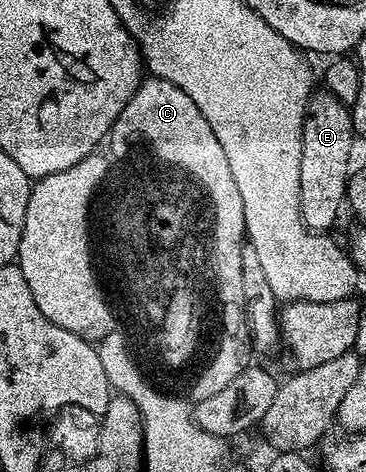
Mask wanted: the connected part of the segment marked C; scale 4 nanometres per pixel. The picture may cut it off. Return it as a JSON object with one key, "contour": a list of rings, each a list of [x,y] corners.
{"contour":[[[152,76],[137,85],[137,91],[131,100],[127,100],[123,112],[119,112],[109,130],[107,146],[113,149],[112,157],[121,160],[128,155],[125,153],[129,146],[137,146],[140,142],[146,142],[153,149],[154,159],[177,167],[194,182],[209,186],[209,194],[213,194],[213,202],[217,202],[217,242],[213,242],[213,254],[217,257],[217,278],[221,278],[219,289],[223,296],[225,343],[221,345],[221,354],[217,354],[217,362],[209,366],[209,374],[205,374],[201,386],[197,386],[198,403],[227,388],[227,384],[231,384],[231,380],[235,380],[235,376],[239,376],[251,362],[249,317],[245,314],[243,296],[243,248],[247,244],[243,200],[239,197],[235,176],[231,176],[231,164],[227,164],[227,155],[223,153],[215,132],[211,132],[211,124],[207,124],[207,116],[199,112],[195,100],[191,100],[183,88],[175,88],[175,84]]]}

